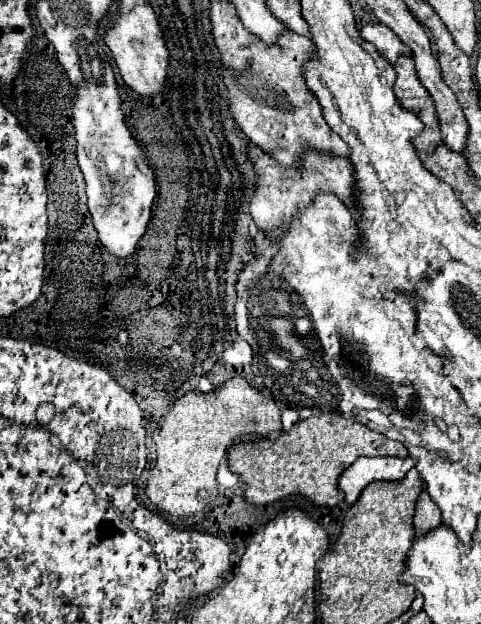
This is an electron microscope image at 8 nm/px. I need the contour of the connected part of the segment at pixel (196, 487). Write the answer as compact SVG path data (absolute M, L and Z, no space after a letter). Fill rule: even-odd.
M234 377L230 381L226 381L220 389L216 389L214 393L200 393L200 391L190 391L184 397L180 397L174 403L174 409L168 413L168 417L162 421L162 427L158 431L158 435L154 437L154 445L156 445L156 463L150 471L150 477L146 481L146 495L148 499L168 511L170 515L176 517L190 517L198 511L204 509L204 505L198 507L198 491L204 489L208 493L208 501L212 501L216 497L216 469L218 463L222 461L222 457L226 457L228 447L240 439L240 437L268 437L270 431L272 435L282 431L282 423L280 423L280 407L274 403L272 397L264 397L262 393L258 393L246 379L242 377Z

